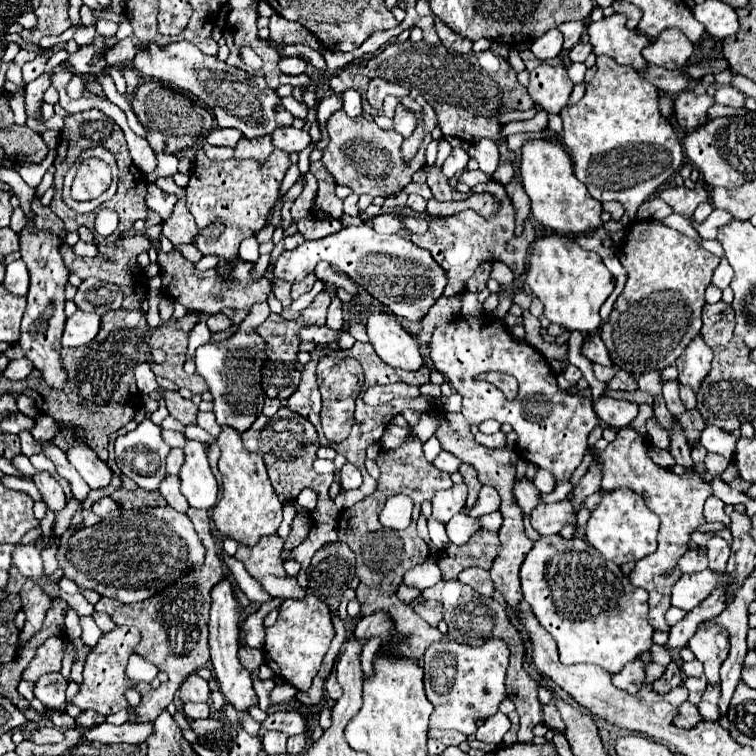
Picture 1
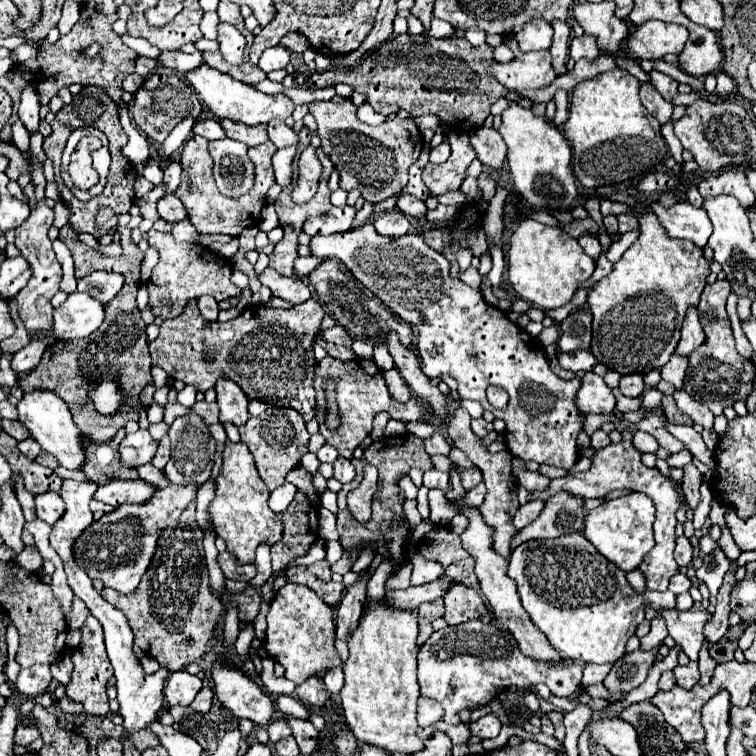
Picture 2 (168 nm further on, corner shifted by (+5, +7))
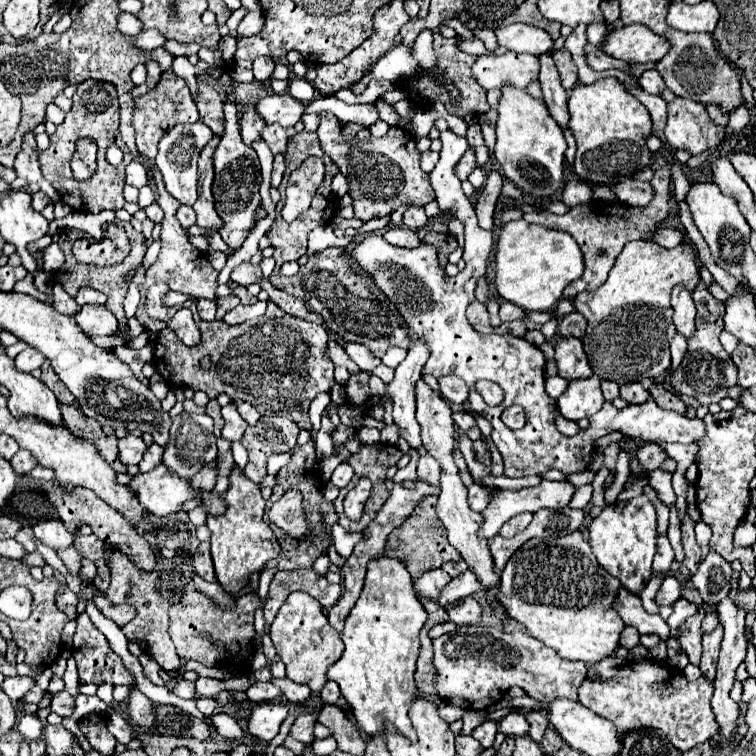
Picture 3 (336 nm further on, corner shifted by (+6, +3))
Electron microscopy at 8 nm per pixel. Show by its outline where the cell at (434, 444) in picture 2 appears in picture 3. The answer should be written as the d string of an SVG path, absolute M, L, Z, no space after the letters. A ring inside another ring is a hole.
M416 338L416 340L412 342L412 348L408 348L406 358L396 366L396 370L394 370L394 380L392 380L390 384L384 384L381 379L373 374L370 375L368 383L372 395L383 396L384 394L389 394L392 396L392 400L394 400L392 420L394 420L394 424L398 426L398 434L400 434L404 440L408 440L412 448L416 448L416 446L422 444L422 440L420 440L420 426L418 426L416 416L414 416L414 410L416 410L416 394L414 394L414 388L416 388L416 382L418 382L420 376L422 376L422 368L424 368L424 364L426 364L426 360L428 360L428 346L426 346L420 338Z

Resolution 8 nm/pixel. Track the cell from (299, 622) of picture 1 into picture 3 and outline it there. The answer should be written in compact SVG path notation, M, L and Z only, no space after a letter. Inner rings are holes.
M292 592L282 604L272 628L270 638L276 646L276 654L286 664L286 676L298 684L310 686L314 692L320 692L326 684L326 670L342 656L344 644L336 628L332 628L324 616L318 600L304 592Z

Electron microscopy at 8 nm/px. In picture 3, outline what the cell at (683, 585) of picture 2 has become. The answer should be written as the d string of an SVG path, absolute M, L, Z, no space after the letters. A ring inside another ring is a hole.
M668 576L668 578L662 582L660 590L656 592L654 602L656 602L658 606L666 606L666 604L674 604L678 598L680 598L680 584L678 584L676 578L670 578L670 576Z

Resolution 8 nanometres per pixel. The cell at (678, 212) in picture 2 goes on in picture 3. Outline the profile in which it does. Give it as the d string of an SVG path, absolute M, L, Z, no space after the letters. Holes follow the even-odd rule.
M660 226L654 234L654 242L664 246L664 248L674 248L674 246L682 244L682 240L684 240L682 232L678 232L674 228L668 228L668 226Z

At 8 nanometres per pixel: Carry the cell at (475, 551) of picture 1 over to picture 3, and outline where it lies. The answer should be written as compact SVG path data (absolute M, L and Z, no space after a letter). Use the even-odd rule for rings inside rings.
M436 496L424 498L422 504L414 510L414 514L402 524L400 530L396 528L396 532L388 538L388 544L386 544L386 552L392 552L392 556L400 556L406 560L406 568L414 580L418 580L428 570L440 568L448 560L452 560L452 562L462 560L462 556L456 552L456 548L452 548L452 544L448 544L444 526L442 526L442 522L434 510L436 500L438 500Z

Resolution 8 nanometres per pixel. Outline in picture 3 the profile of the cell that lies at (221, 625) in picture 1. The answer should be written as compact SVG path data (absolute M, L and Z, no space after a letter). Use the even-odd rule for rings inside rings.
M254 704L248 718L248 734L270 742L278 732L288 714L286 704Z

